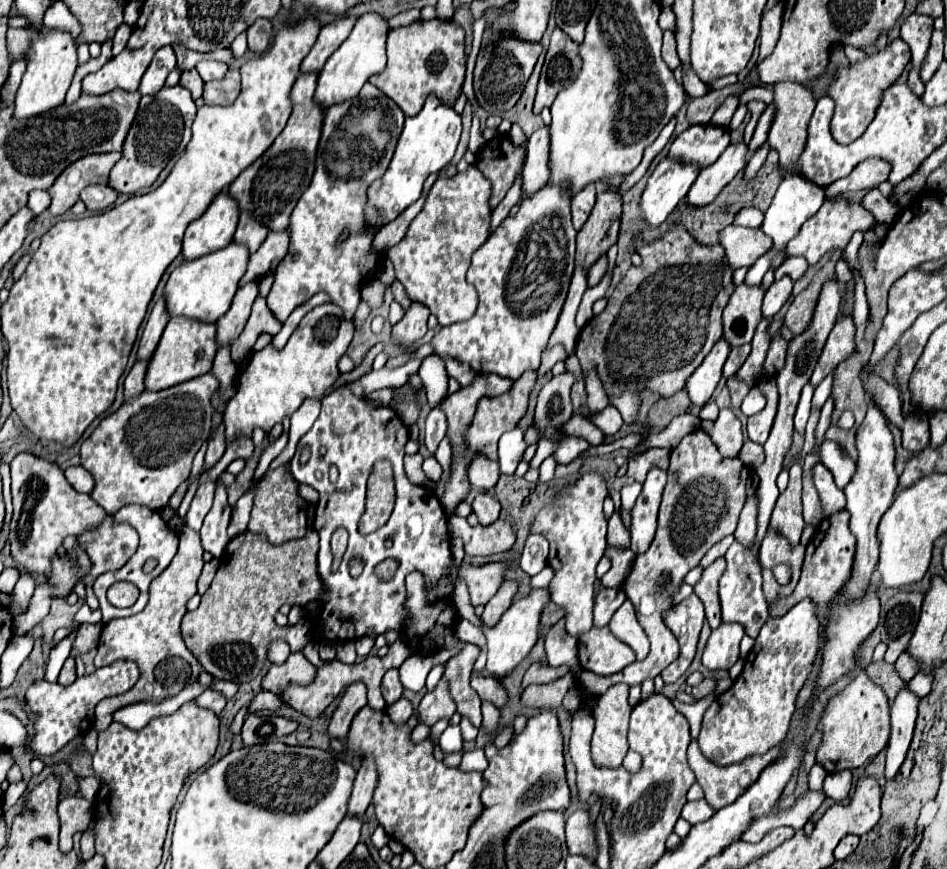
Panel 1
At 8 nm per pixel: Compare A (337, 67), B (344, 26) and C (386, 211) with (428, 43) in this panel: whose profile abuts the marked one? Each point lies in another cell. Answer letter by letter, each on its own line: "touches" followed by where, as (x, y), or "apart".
A: touches (386, 57)
B: apart
C: touches (424, 102)

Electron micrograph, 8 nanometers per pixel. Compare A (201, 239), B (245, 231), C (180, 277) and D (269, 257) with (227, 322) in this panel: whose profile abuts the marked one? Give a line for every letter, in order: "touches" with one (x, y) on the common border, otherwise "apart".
A: apart
B: apart
C: touches (229, 307)
D: touches (248, 282)

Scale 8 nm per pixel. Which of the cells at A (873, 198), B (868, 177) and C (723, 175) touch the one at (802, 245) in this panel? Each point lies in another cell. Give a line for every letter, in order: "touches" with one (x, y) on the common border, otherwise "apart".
A: touches (868, 211)
B: touches (836, 196)
C: apart

